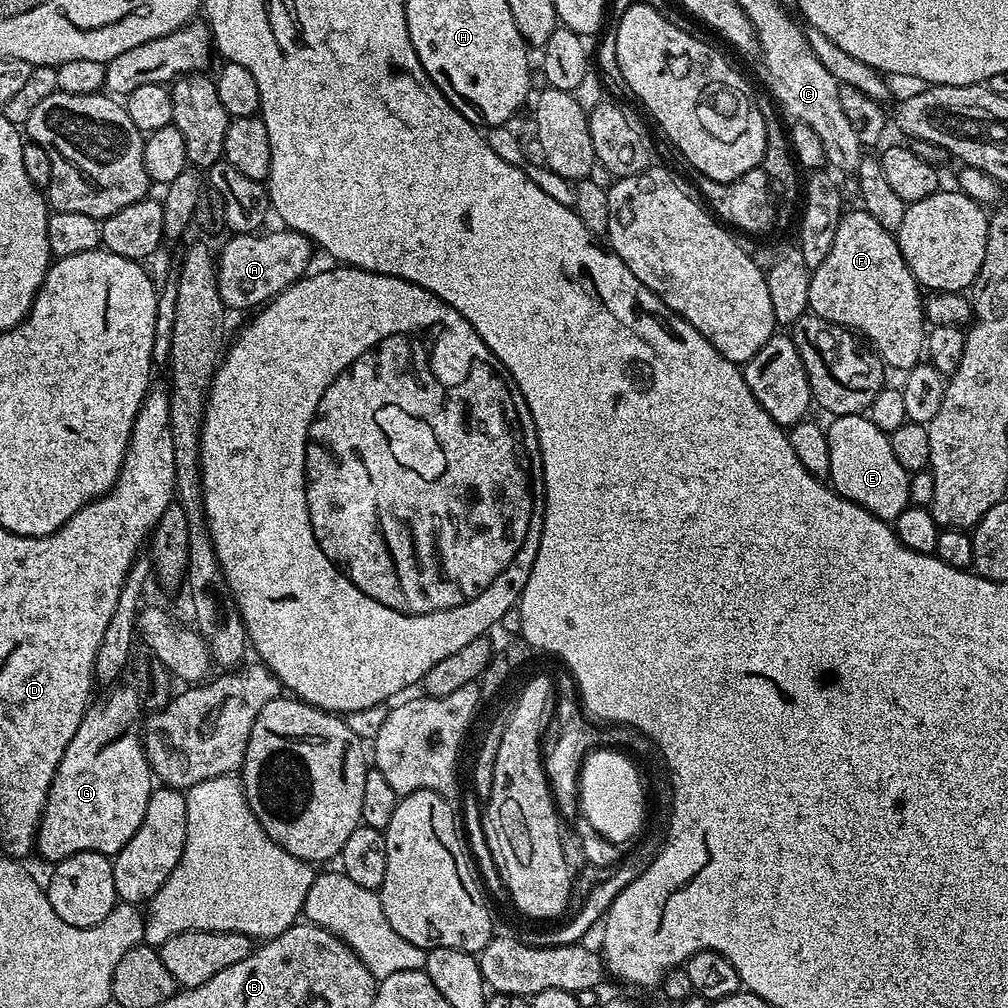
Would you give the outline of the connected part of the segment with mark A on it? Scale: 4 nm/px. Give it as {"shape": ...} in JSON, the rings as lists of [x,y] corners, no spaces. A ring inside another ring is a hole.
{"shape":[[[279,231],[233,235],[233,240],[226,241],[224,249],[218,252],[216,279],[219,282],[220,297],[227,309],[257,309],[295,284],[313,267],[312,241],[300,232]]]}

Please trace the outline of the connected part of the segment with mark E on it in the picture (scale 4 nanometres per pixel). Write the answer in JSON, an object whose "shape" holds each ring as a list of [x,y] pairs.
{"shape":[[[863,413],[835,416],[830,422],[825,432],[830,457],[828,480],[832,490],[863,506],[880,520],[894,522],[898,514],[909,507],[911,475],[895,457],[889,435]]]}

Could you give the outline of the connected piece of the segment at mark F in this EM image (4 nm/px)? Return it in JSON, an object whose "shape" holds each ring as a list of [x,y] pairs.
{"shape":[[[845,211],[838,222],[838,234],[834,234],[834,246],[830,246],[830,254],[826,254],[819,266],[811,269],[808,307],[815,315],[831,324],[855,330],[861,337],[869,336],[872,339],[871,347],[889,369],[907,370],[915,368],[925,355],[924,300],[920,296],[921,285],[916,283],[914,274],[904,260],[899,239],[893,233],[891,236],[888,230],[871,212]]]}

